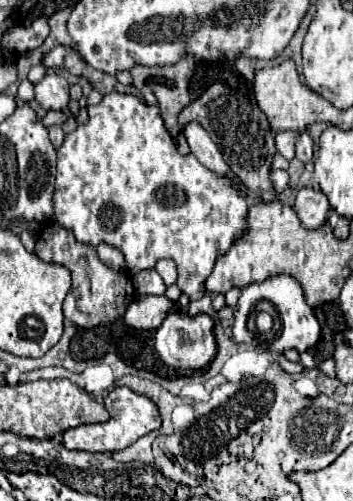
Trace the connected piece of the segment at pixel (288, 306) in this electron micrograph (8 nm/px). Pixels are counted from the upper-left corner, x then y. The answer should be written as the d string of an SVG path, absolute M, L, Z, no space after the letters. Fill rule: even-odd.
M279 274L275 278L267 278L265 282L255 282L255 284L249 284L247 290L243 288L241 290L241 298L235 306L235 324L233 324L233 340L235 342L243 342L243 344L249 344L254 341L254 336L247 330L247 316L250 315L253 306L259 302L259 300L269 300L275 304L275 308L279 310L281 314L281 322L283 322L283 328L281 328L281 334L271 342L271 350L277 350L277 352L285 352L289 348L295 348L297 352L305 352L307 348L315 346L319 341L319 334L321 334L321 326L319 326L318 319L315 318L315 312L313 308L307 306L305 298L303 298L303 290L299 286L299 282L287 274Z

